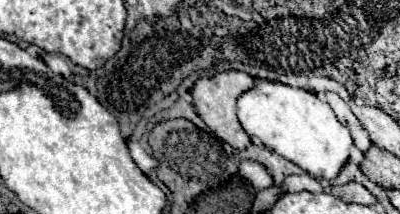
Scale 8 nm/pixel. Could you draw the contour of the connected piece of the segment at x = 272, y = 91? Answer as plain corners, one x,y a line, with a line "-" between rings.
257,79
257,85
237,99
237,117
253,144
273,149
315,179
335,179
353,149
349,129
337,121
327,103
305,89

